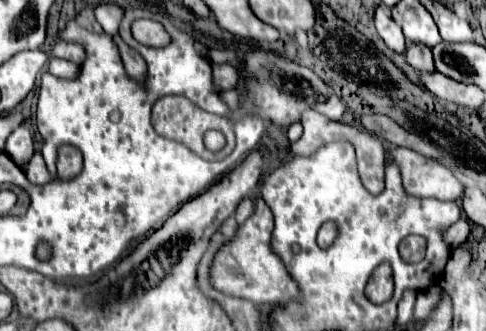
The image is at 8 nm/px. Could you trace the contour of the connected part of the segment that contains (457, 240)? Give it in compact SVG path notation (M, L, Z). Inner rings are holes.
M462 218L462 220L458 220L456 224L452 224L452 226L448 228L446 240L448 240L450 246L454 248L454 246L460 246L462 242L466 242L468 234L470 234L470 224L468 224L468 220Z

